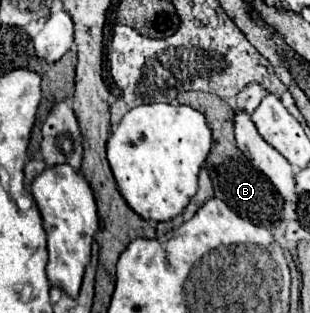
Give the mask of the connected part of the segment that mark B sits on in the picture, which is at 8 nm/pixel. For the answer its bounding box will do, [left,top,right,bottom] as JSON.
[177,91,283,227]

